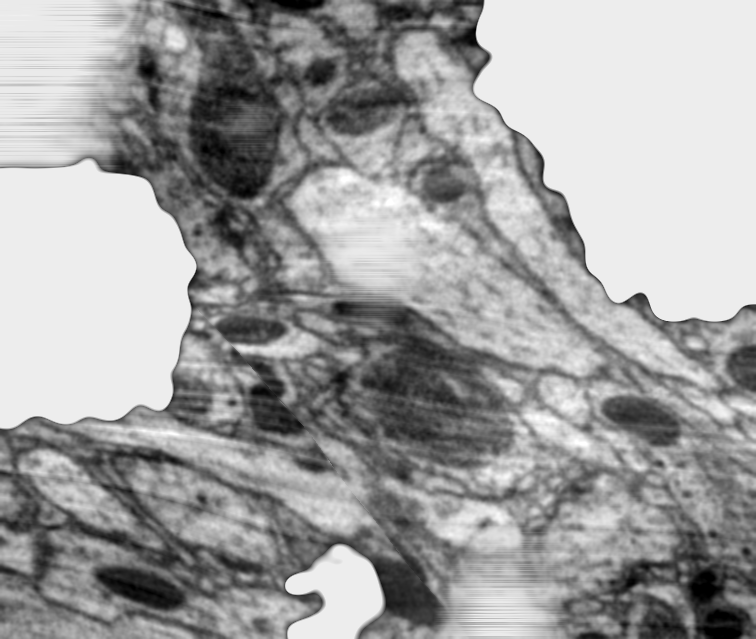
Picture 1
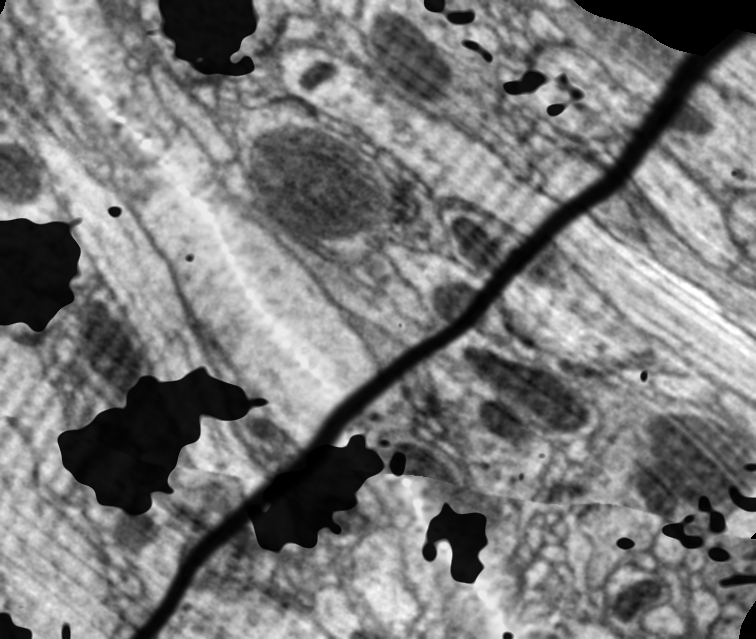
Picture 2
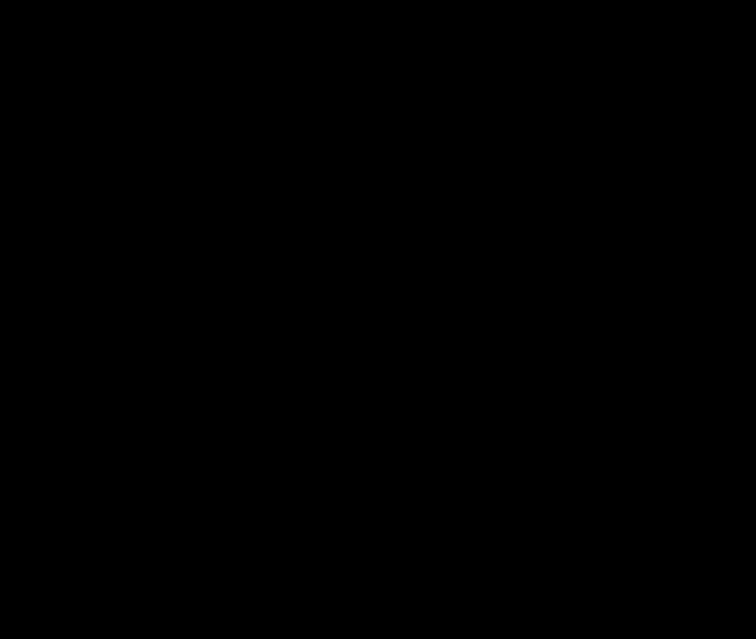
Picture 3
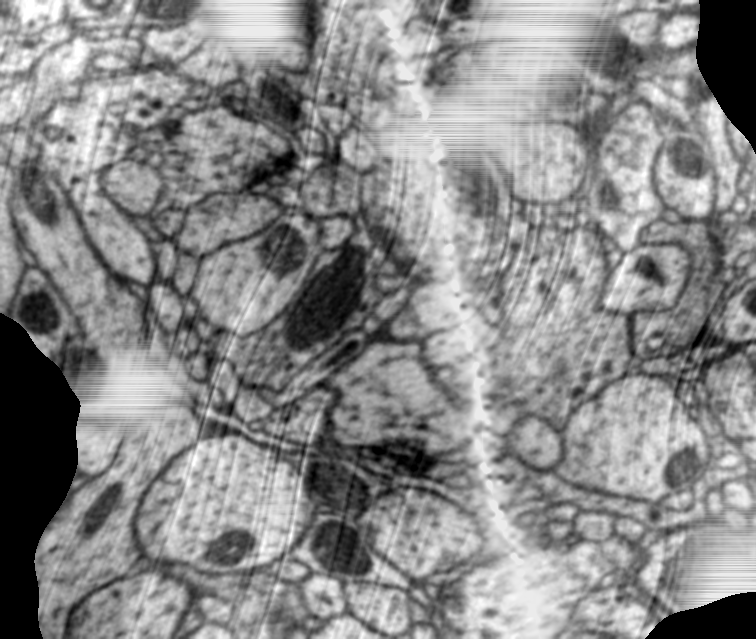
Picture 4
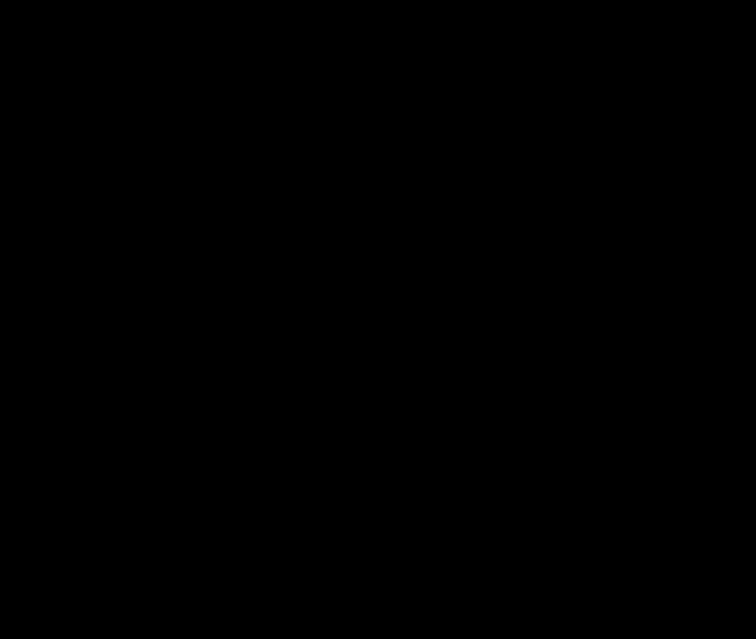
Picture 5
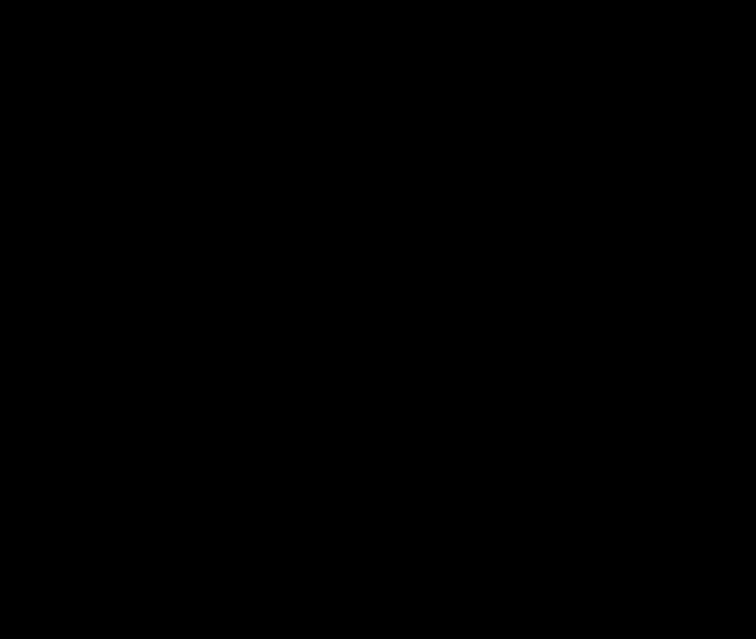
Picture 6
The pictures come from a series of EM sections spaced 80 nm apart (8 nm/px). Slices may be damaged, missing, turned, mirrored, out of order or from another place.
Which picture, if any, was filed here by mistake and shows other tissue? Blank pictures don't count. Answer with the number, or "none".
4

